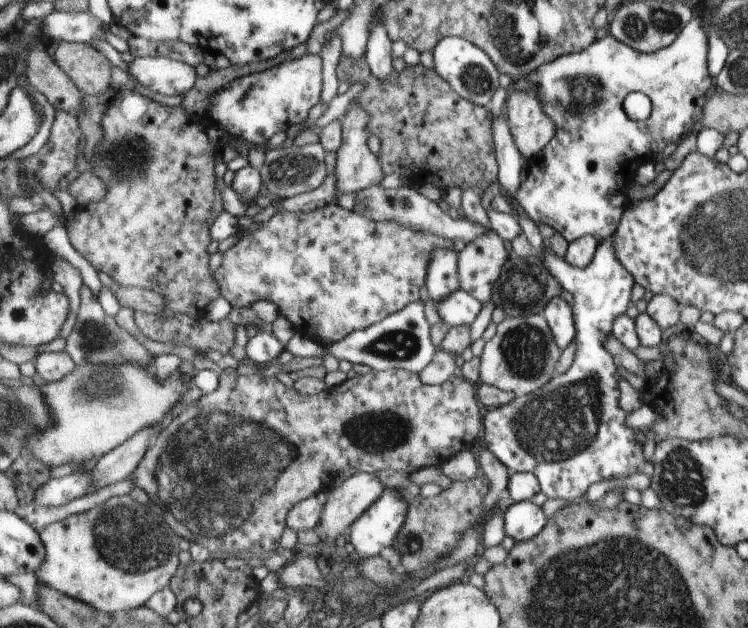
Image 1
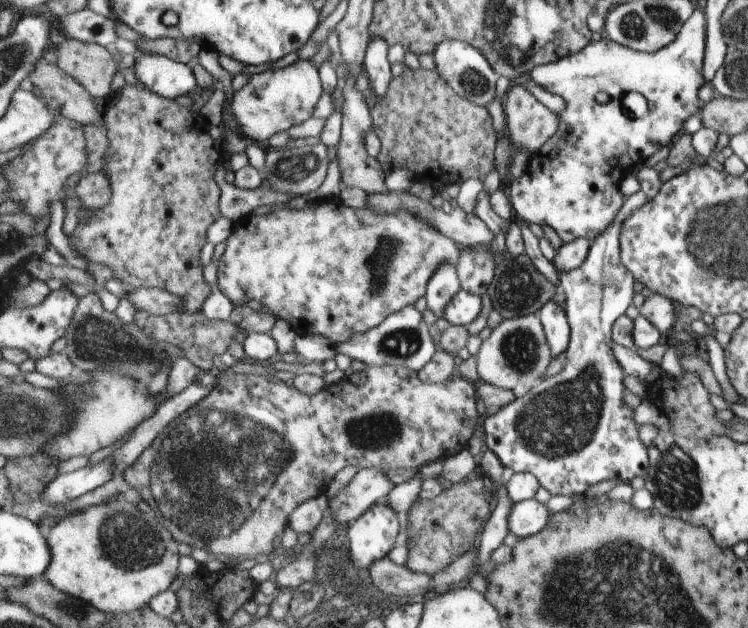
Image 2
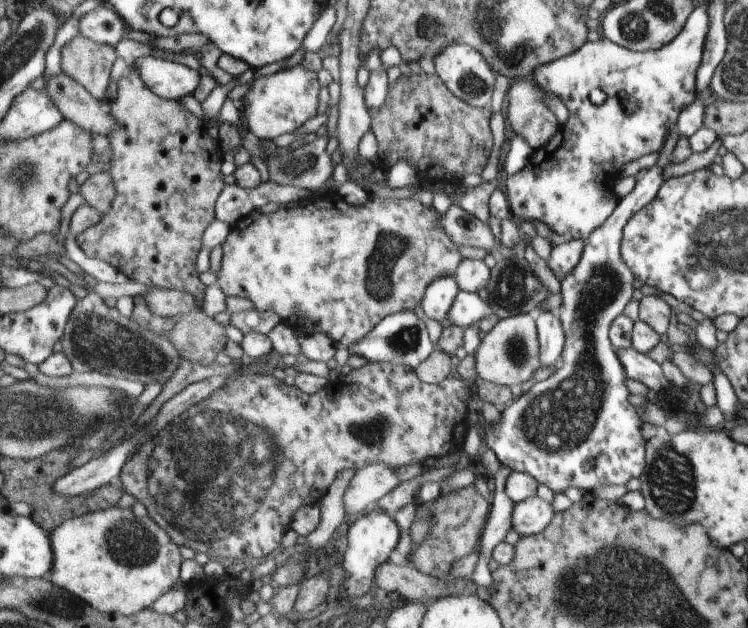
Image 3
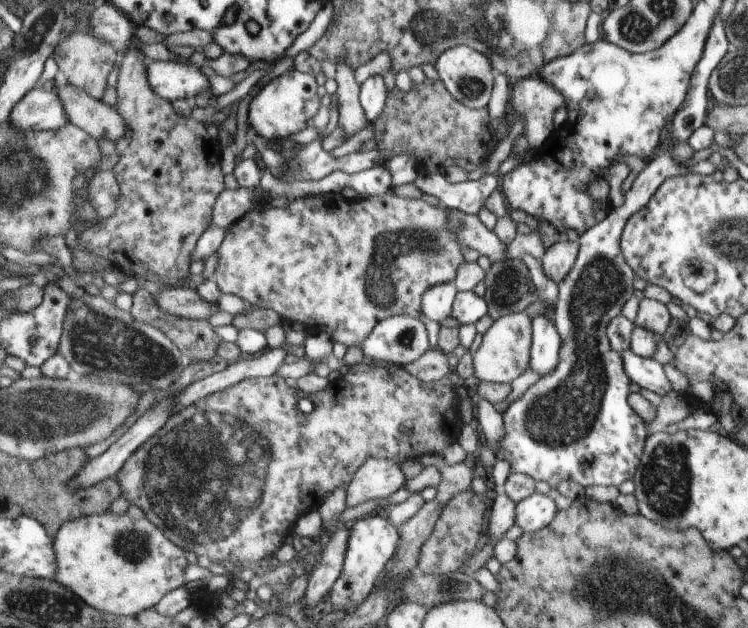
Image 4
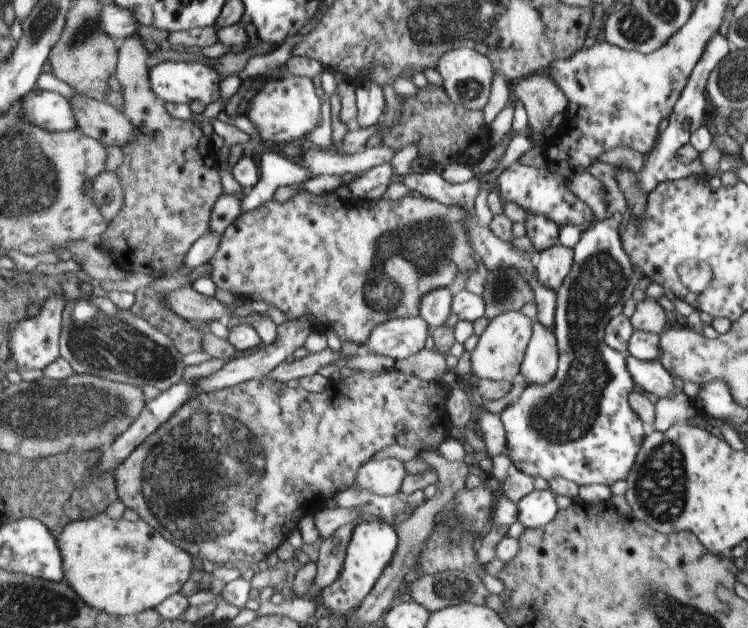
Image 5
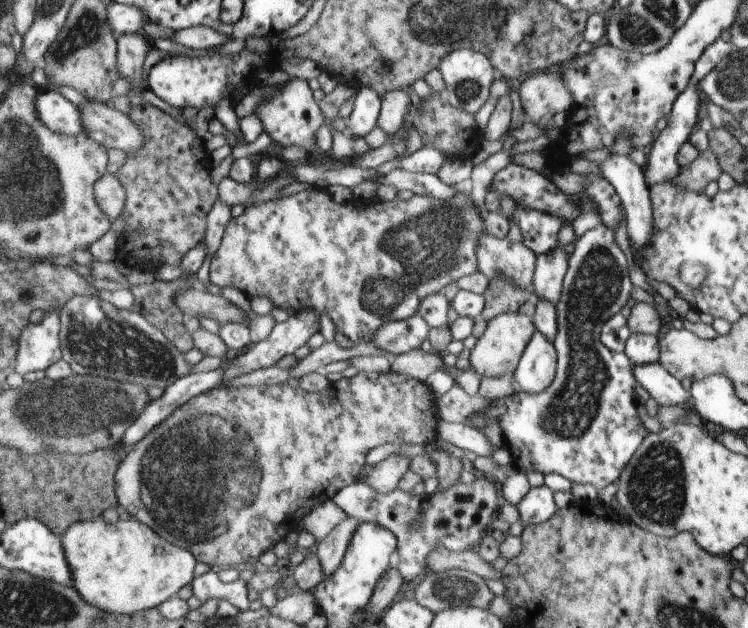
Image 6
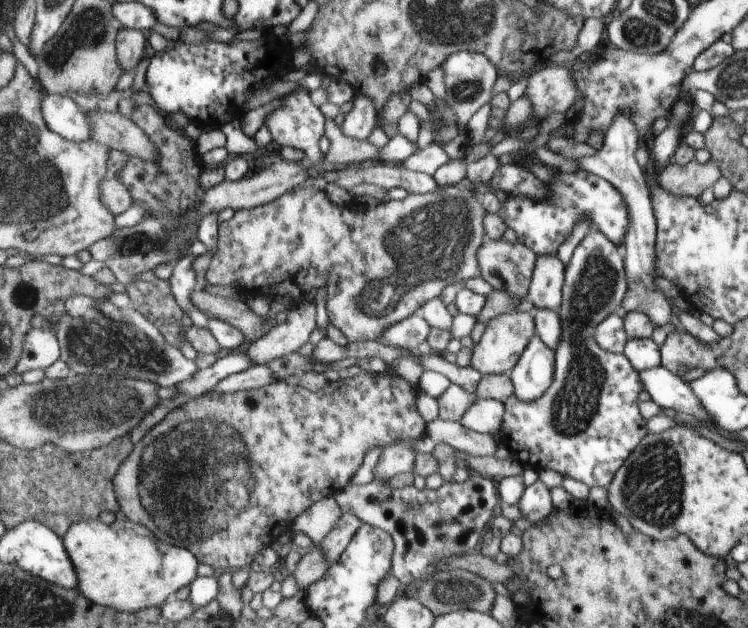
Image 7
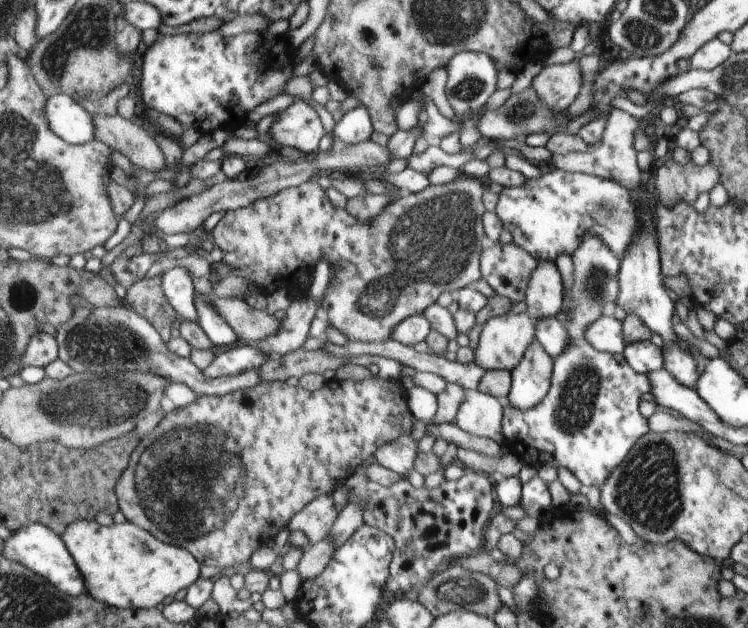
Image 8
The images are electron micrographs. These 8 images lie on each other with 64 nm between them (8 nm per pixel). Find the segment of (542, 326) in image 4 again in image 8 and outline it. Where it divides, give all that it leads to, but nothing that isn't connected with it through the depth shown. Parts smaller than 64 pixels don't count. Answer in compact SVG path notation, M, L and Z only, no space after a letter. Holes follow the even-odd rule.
M534 339L524 358L512 370L512 390L506 399L512 408L528 410L544 400L551 385L553 361Z

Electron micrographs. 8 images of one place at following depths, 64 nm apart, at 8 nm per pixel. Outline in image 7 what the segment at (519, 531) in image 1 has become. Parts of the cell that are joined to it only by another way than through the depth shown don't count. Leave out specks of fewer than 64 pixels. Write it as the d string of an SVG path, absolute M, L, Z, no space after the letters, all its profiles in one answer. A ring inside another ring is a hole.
M540 479L526 487L517 505L522 518L532 525L544 520L555 509L550 490Z

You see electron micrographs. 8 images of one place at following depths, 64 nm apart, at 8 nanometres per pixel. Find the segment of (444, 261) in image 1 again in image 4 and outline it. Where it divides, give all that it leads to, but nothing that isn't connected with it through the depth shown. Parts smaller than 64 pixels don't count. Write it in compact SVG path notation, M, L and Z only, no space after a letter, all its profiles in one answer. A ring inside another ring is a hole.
M454 282L436 284L425 292L421 300L421 312L432 322L442 324L448 316L451 316L453 302L458 290Z

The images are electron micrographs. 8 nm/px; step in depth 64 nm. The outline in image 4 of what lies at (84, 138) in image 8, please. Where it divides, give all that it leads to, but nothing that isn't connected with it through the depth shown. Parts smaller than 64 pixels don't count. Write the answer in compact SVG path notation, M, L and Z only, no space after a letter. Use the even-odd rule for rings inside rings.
M34 88L14 109L9 123L34 132L60 131L71 128L65 101L54 90Z

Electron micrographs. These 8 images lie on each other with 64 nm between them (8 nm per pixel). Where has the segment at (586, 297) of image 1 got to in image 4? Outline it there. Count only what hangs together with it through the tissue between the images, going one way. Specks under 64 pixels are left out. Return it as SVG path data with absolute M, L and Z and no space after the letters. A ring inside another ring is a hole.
M718 16L706 40L701 62L697 64L693 75L689 98L677 111L677 118L674 119L674 124L671 124L675 133L672 133L670 138L674 140L674 144L670 146L670 150L659 152L658 155L651 157L650 164L636 176L631 188L624 194L624 203L621 206L614 208L596 227L590 228L588 232L579 236L578 258L566 278L558 283L559 295L552 316L554 326L562 338L559 363L550 374L530 386L519 400L510 403L502 413L504 436L498 444L495 455L500 460L508 461L512 471L532 476L535 481L547 482L553 491L564 480L573 480L584 488L597 485L618 487L626 480L632 480L638 468L641 467L645 450L644 440L647 437L646 428L642 418L628 404L628 394L631 393L630 376L626 376L627 372L624 372L624 357L613 348L608 336L609 323L615 316L620 315L626 300L632 298L635 287L632 284L636 284L633 267L625 259L624 253L620 252L620 234L624 234L624 228L629 219L641 208L648 206L666 179L692 174L692 172L698 172L704 176L716 172L716 167L708 161L696 162L691 166L676 164L672 160L671 152L681 139L687 141L694 130L705 124L710 75L727 52L728 39L725 25Z

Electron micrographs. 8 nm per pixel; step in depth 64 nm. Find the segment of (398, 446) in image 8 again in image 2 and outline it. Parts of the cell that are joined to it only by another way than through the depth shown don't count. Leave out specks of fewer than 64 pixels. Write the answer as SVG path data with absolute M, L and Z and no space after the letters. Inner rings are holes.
M377 468L359 469L354 478L330 501L329 509L338 520L338 526L347 527L348 522L362 516L372 505L388 496L394 485L385 472Z

